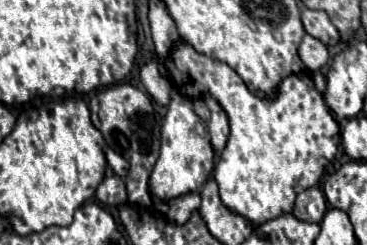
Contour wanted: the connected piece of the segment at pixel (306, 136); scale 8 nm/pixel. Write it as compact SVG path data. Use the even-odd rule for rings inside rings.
M179 39L173 45L171 57L165 59L165 67L167 67L167 79L175 91L183 93L189 99L211 95L225 109L225 113L229 117L231 135L227 139L227 147L221 153L221 159L213 171L213 177L219 185L219 195L221 195L221 201L225 207L247 217L257 227L267 219L289 213L293 209L297 193L301 193L303 189L317 187L317 183L325 171L325 165L337 153L341 133L339 133L335 117L325 107L323 97L317 91L317 87L307 71L283 77L277 85L277 95L273 99L261 99L247 89L243 79L229 65L195 51L183 39Z

